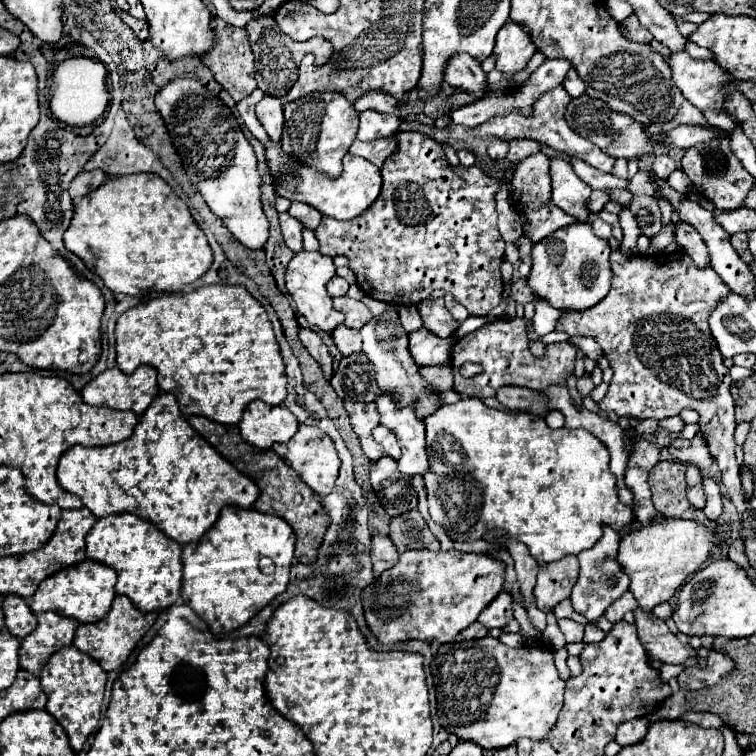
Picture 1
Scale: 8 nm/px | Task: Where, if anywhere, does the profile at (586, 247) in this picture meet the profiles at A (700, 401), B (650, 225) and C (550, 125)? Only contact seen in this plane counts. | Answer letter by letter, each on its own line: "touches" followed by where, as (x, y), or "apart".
A: touches (603, 297)
B: apart
C: apart

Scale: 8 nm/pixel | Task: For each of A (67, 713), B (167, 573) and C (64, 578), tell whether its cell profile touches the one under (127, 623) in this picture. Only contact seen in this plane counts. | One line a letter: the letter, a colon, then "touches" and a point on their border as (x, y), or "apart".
A: touches (90, 657)
B: touches (136, 605)
C: touches (103, 617)

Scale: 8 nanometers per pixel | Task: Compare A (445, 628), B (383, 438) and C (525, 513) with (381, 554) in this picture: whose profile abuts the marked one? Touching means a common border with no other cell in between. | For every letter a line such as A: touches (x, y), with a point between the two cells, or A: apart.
A: touches (388, 568)
B: apart
C: apart

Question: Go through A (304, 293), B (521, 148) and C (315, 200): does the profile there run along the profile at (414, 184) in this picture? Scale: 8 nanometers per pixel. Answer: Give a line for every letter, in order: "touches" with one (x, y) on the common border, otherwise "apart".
A: touches (325, 254)
B: apart
C: touches (365, 209)

